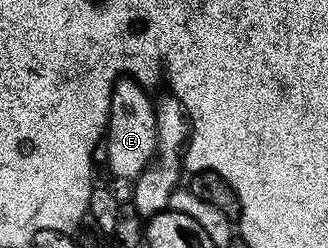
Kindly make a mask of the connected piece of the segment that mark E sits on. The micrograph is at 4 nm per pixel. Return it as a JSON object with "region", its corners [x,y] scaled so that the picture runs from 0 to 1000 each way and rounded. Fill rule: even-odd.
{"region":[[[363,315],[338,371],[332,500],[320,512],[314,621],[332,633],[332,685],[357,718],[418,722],[479,633],[476,435],[457,367],[405,315]]]}

